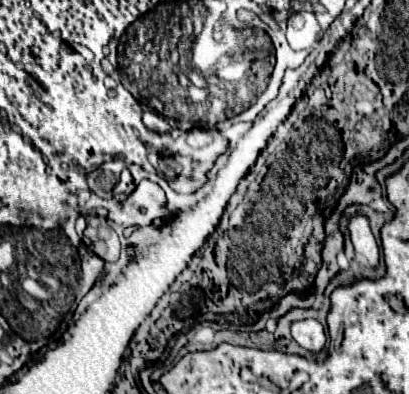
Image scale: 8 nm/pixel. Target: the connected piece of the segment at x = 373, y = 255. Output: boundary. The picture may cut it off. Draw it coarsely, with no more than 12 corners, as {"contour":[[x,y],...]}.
{"contour":[[367,218],[349,224],[355,252],[363,254],[371,268],[379,266],[379,248]]}

